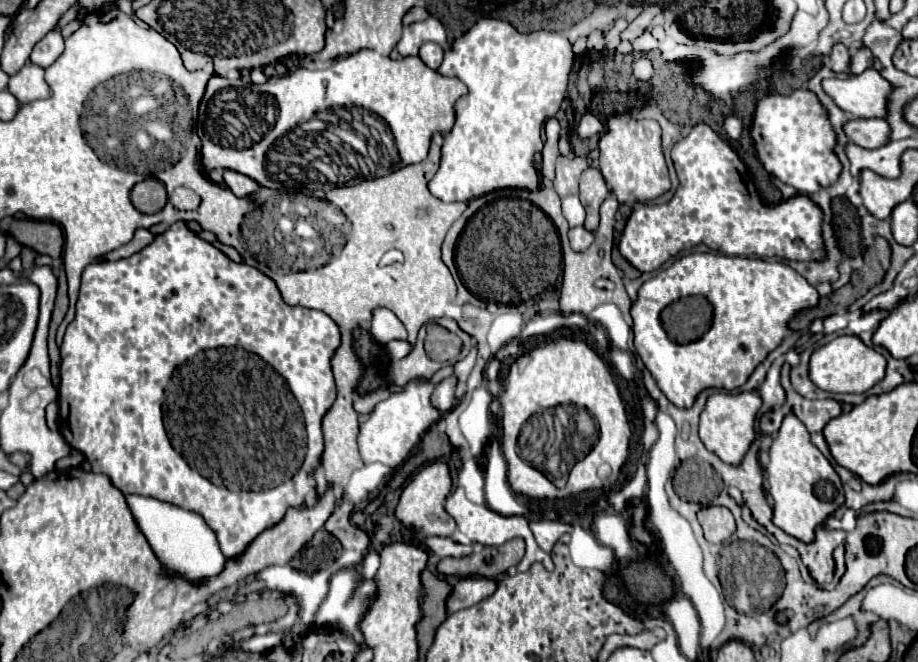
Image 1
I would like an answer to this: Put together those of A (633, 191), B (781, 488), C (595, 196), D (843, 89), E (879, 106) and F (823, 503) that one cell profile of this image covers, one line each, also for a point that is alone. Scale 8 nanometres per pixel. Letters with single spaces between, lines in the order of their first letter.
A
B F
C
D E

